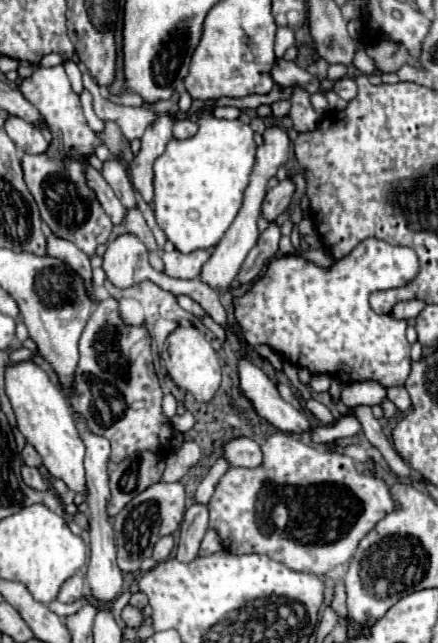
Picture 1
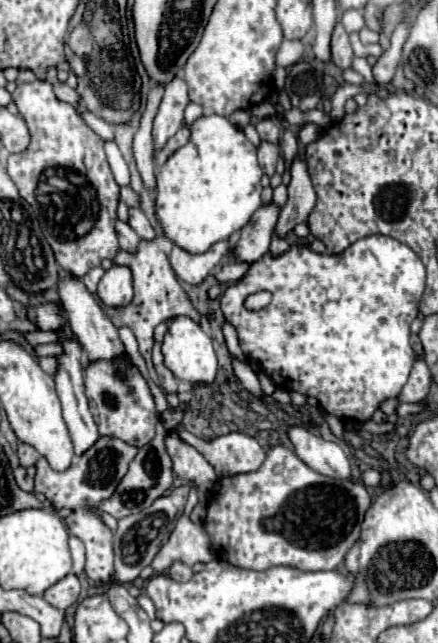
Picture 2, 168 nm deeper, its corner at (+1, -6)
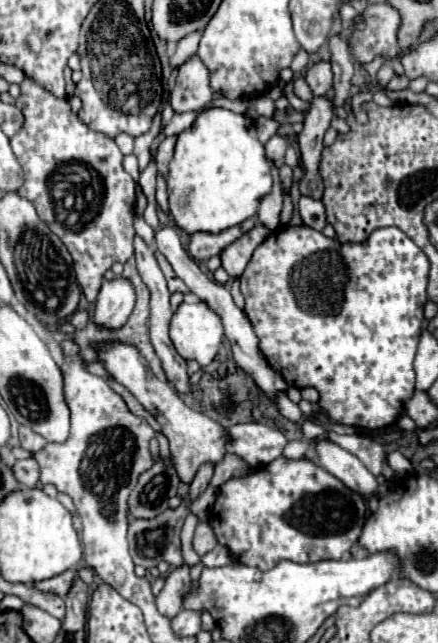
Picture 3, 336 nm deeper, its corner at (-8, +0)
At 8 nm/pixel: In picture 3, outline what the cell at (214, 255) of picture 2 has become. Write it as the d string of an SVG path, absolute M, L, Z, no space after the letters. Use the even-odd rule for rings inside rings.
M249 219L249 221L243 221L241 225L235 225L235 227L221 231L217 235L213 235L213 233L193 233L191 241L189 241L189 255L197 261L207 261L213 255L219 255L227 245L237 241L249 229L253 229L255 223L257 223L255 219Z

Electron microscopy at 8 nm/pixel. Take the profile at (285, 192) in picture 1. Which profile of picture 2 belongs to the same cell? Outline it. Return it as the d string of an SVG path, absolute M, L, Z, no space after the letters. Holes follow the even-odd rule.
M264 205L260 207L248 225L242 229L238 243L232 247L232 255L236 263L254 263L260 259L268 247L270 247L270 237L278 221L278 205Z

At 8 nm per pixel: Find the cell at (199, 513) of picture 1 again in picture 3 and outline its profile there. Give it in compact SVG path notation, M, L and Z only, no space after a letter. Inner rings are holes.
M181 565L175 567L167 579L165 579L165 587L157 597L157 609L161 615L173 619L179 611L181 611L181 601L183 595L187 593L191 585L191 575L189 575L189 565Z

